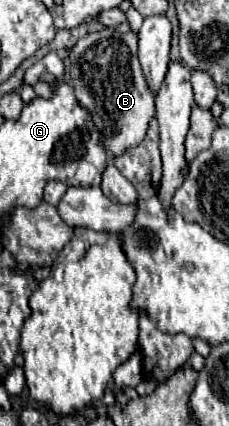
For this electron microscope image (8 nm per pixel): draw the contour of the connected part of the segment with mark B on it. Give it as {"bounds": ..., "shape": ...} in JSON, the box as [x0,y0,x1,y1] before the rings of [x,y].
{"bounds":[69,27,155,155],"shape":[[[107,27],[79,39],[69,55],[69,79],[75,87],[77,101],[91,111],[93,121],[101,131],[101,141],[111,155],[121,155],[129,147],[141,143],[149,121],[155,117],[155,95],[145,81],[137,43],[139,35],[135,31],[119,33],[117,29]]]}

